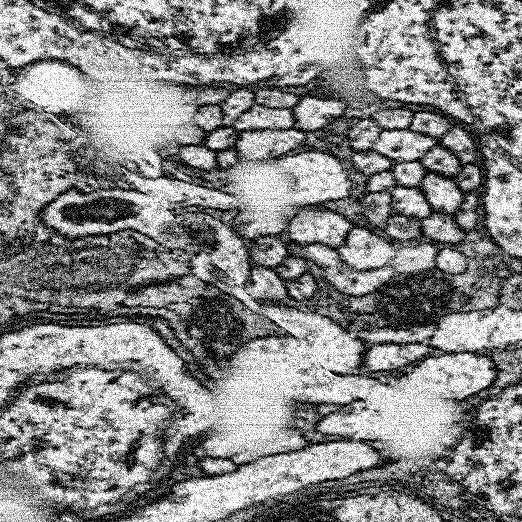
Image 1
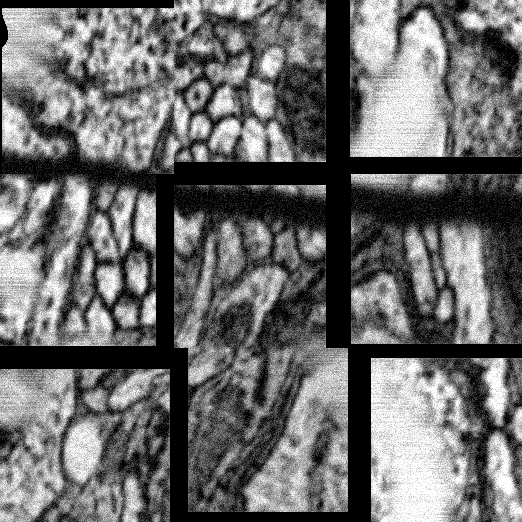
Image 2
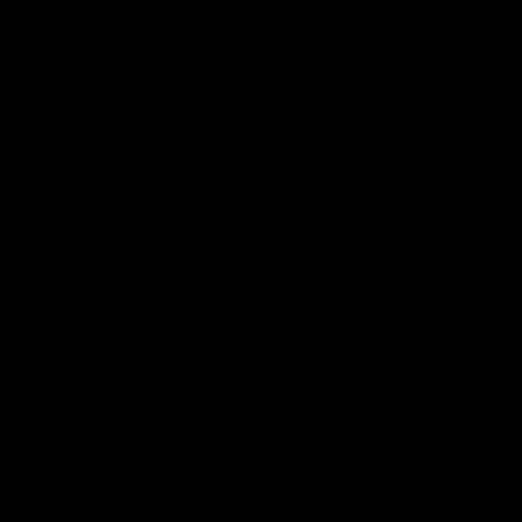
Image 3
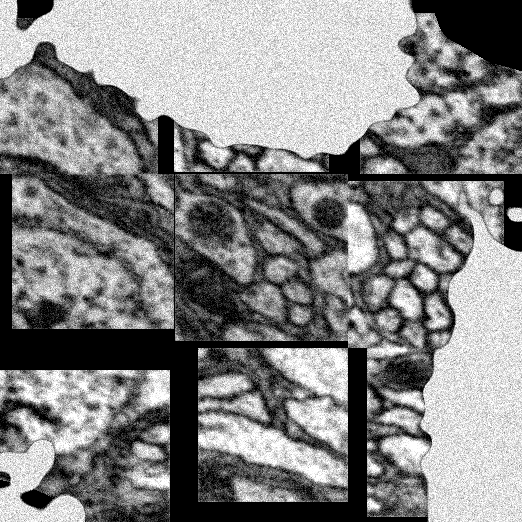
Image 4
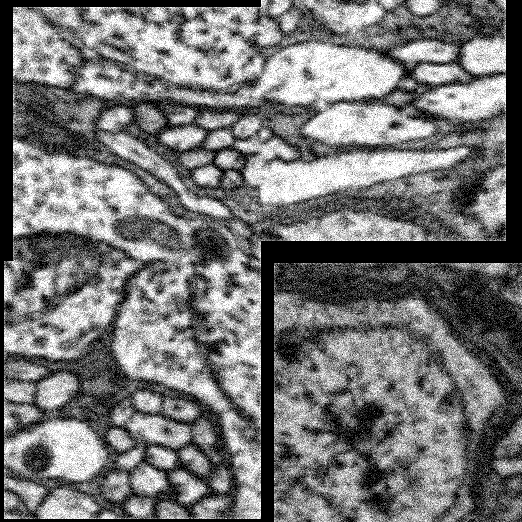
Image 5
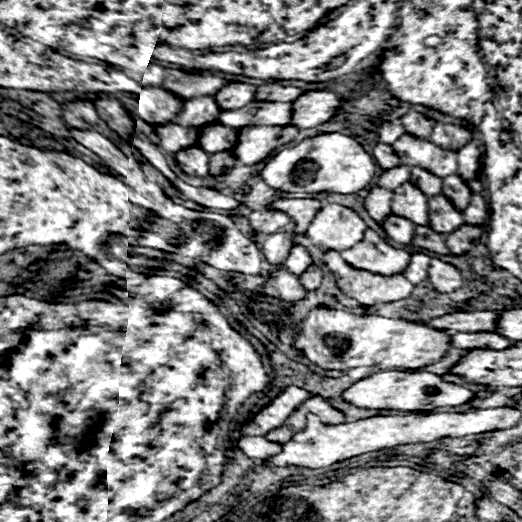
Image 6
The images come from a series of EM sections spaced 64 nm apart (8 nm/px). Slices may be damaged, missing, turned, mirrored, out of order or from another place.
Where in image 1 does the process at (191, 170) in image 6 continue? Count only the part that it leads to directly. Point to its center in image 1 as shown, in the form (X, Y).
(198, 157)

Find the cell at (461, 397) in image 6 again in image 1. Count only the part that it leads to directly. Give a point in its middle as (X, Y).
(361, 420)

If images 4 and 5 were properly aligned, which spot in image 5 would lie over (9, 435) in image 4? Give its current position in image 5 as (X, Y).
(382, 510)

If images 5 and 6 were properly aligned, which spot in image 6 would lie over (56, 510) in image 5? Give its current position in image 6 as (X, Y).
(325, 225)

